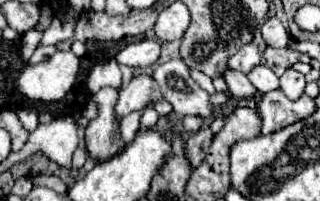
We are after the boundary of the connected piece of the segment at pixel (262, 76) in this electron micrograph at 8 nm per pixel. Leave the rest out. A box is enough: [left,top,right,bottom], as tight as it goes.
[248,64,278,94]

